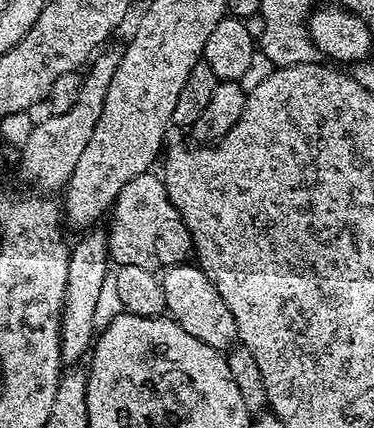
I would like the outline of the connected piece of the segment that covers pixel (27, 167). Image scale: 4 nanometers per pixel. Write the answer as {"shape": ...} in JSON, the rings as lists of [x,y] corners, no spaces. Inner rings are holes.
{"shape":[[[99,56],[91,61],[87,69],[80,101],[74,106],[74,110],[57,116],[45,115],[45,120],[34,125],[32,133],[24,140],[24,153],[20,156],[20,176],[41,193],[56,194],[67,185],[70,174],[74,174],[74,166],[78,166],[78,158],[82,158],[82,152],[86,150],[86,144],[90,142],[90,136],[94,134],[94,128],[102,118],[104,99],[116,73],[118,60],[116,56]]]}

